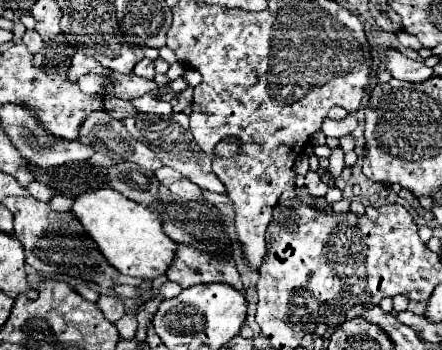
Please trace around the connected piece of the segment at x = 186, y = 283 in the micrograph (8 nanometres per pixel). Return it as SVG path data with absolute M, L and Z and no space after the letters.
M177 245L175 261L167 271L167 279L179 283L183 289L199 285L199 283L229 283L231 287L245 293L243 283L239 279L239 271L233 261L219 261L209 253L203 253L189 245Z

